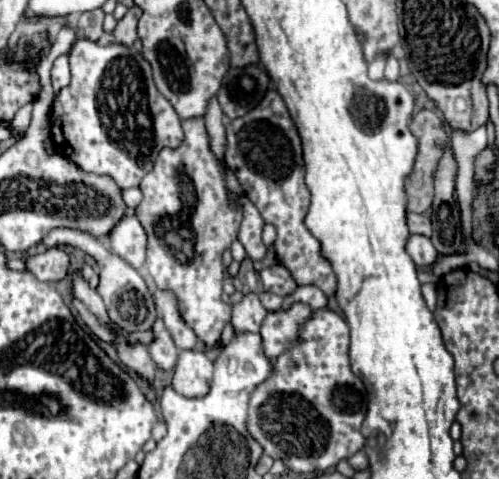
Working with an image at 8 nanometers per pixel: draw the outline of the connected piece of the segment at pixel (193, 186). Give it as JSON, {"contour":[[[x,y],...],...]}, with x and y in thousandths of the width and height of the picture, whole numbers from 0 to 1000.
{"contour":[[[383,246],[367,255],[371,292],[359,309],[331,309],[319,317],[307,355],[283,376],[279,392],[287,401],[287,418],[275,430],[275,455],[295,480],[299,514],[295,514],[295,568],[307,580],[319,605],[339,605],[355,618],[355,647],[371,676],[391,693],[391,701],[415,722],[431,727],[451,676],[463,668],[463,635],[443,626],[447,614],[447,526],[475,497],[475,480],[483,468],[483,438],[459,434],[459,401],[439,355],[435,330],[419,309],[419,284],[411,271],[407,246]]]}

